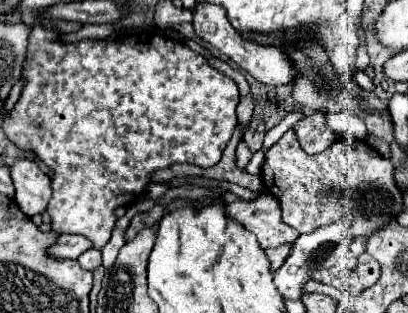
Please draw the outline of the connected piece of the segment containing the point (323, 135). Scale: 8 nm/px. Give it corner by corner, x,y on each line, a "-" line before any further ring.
318,112
318,116
304,116
298,120
294,124
294,132
306,154
320,154
334,142
334,132
326,128
322,112

